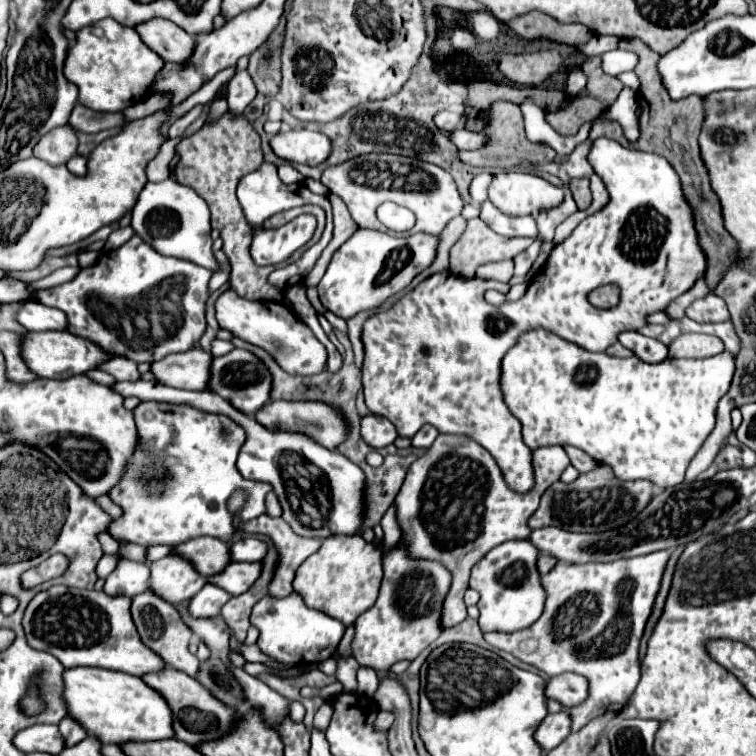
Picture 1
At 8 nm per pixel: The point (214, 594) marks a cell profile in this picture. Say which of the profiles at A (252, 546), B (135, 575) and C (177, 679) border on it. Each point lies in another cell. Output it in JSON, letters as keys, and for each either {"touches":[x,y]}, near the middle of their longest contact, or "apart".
{"A":"apart","B":"apart","C":"apart"}

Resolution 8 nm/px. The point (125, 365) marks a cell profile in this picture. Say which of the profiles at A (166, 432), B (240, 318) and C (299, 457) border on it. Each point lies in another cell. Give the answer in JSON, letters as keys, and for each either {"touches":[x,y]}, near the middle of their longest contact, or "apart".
{"A":"apart","B":"apart","C":{"touches":[128,380]}}

